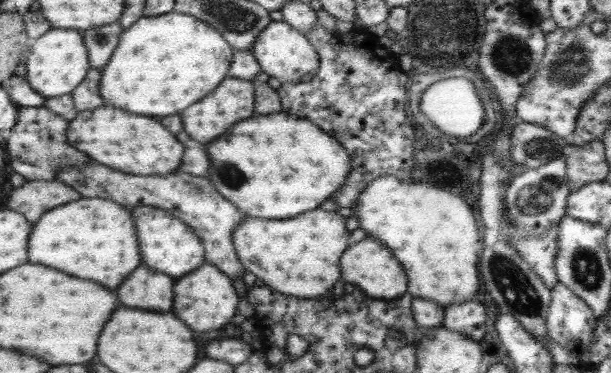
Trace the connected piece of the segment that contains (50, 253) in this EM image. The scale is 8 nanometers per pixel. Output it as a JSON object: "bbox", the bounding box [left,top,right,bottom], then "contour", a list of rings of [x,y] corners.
{"bbox":[28,197,142,288],"contour":[[[82,197],[48,210],[40,222],[36,222],[28,240],[28,262],[52,266],[66,274],[100,282],[108,288],[120,286],[122,280],[142,264],[136,224],[132,222],[130,209],[104,198]]]}

